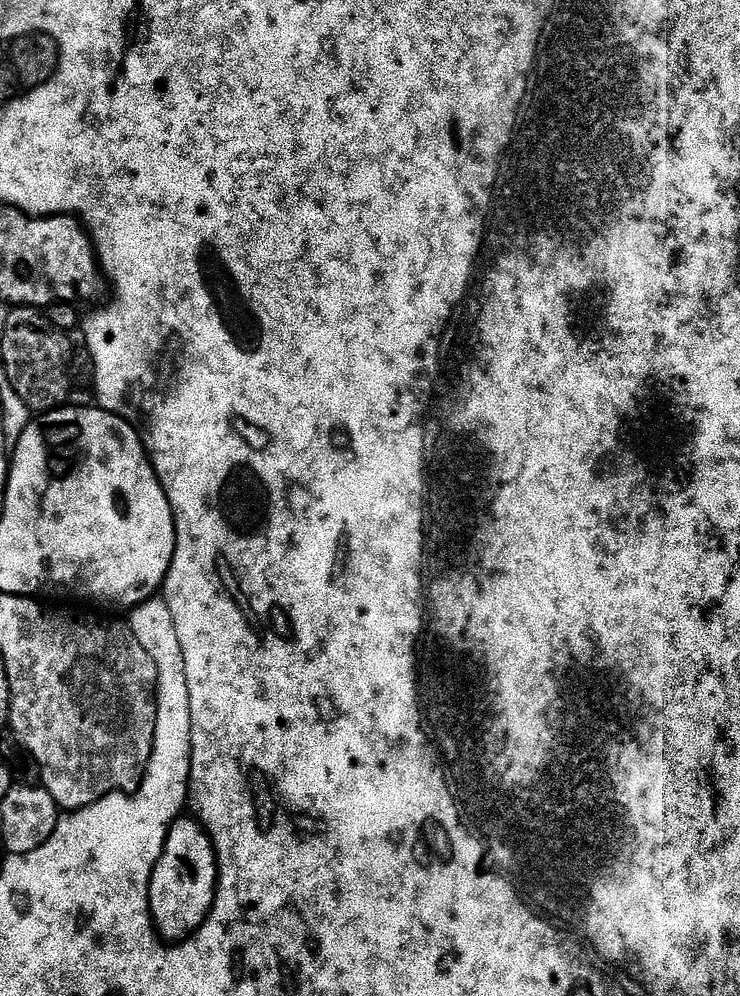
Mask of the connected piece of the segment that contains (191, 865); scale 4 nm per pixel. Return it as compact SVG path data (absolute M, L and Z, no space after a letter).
M183 818L177 819L176 825L169 830L158 854L166 854L166 851L170 862L174 864L162 864L162 858L159 855L155 857L154 867L160 876L156 876L156 880L147 880L146 883L148 915L161 937L172 936L175 932L191 934L203 924L212 906L216 887L216 854L208 844L204 844L204 836L200 836L200 831L188 828Z

